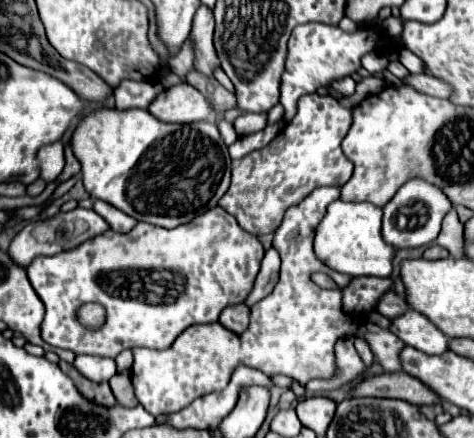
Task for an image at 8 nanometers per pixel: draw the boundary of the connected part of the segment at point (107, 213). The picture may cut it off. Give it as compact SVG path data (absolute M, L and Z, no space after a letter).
M95 199L93 209L95 209L95 211L109 223L109 227L115 229L117 233L127 233L127 231L131 231L131 229L137 225L137 219L129 217L127 213L123 213L123 211L119 211L119 209L115 209L115 207L111 207L109 203L103 203L103 201L99 201L99 199Z

